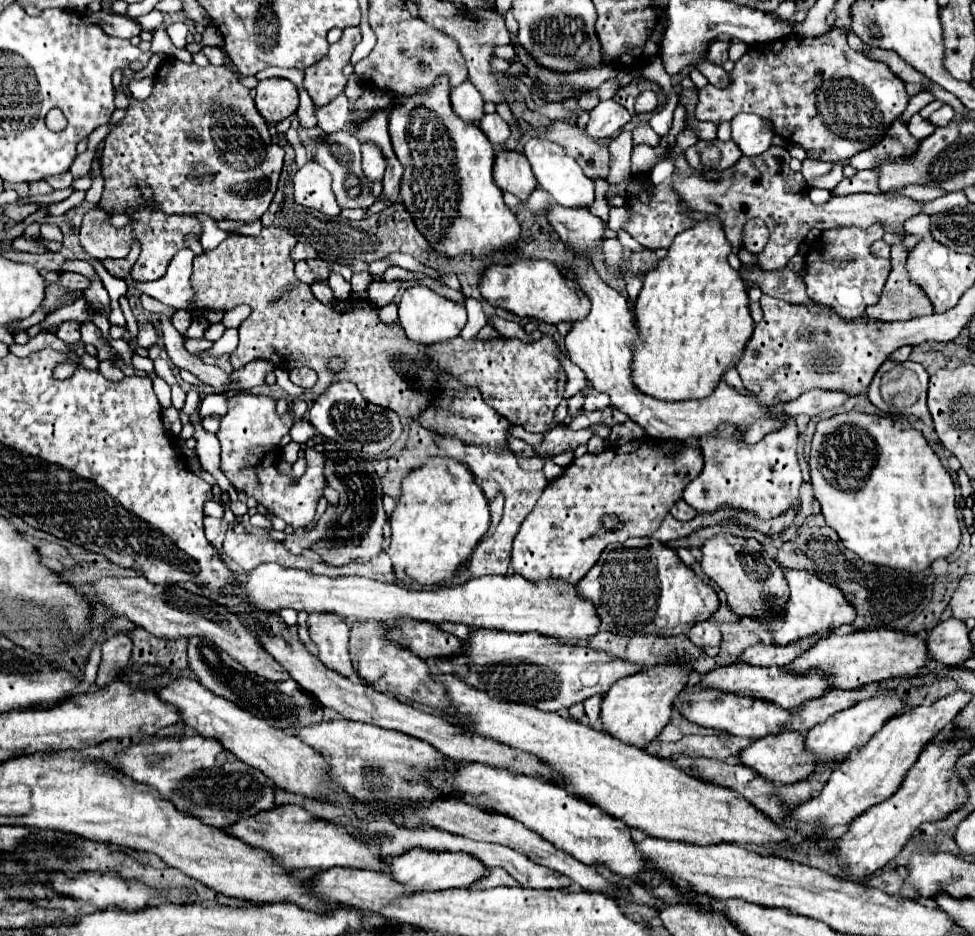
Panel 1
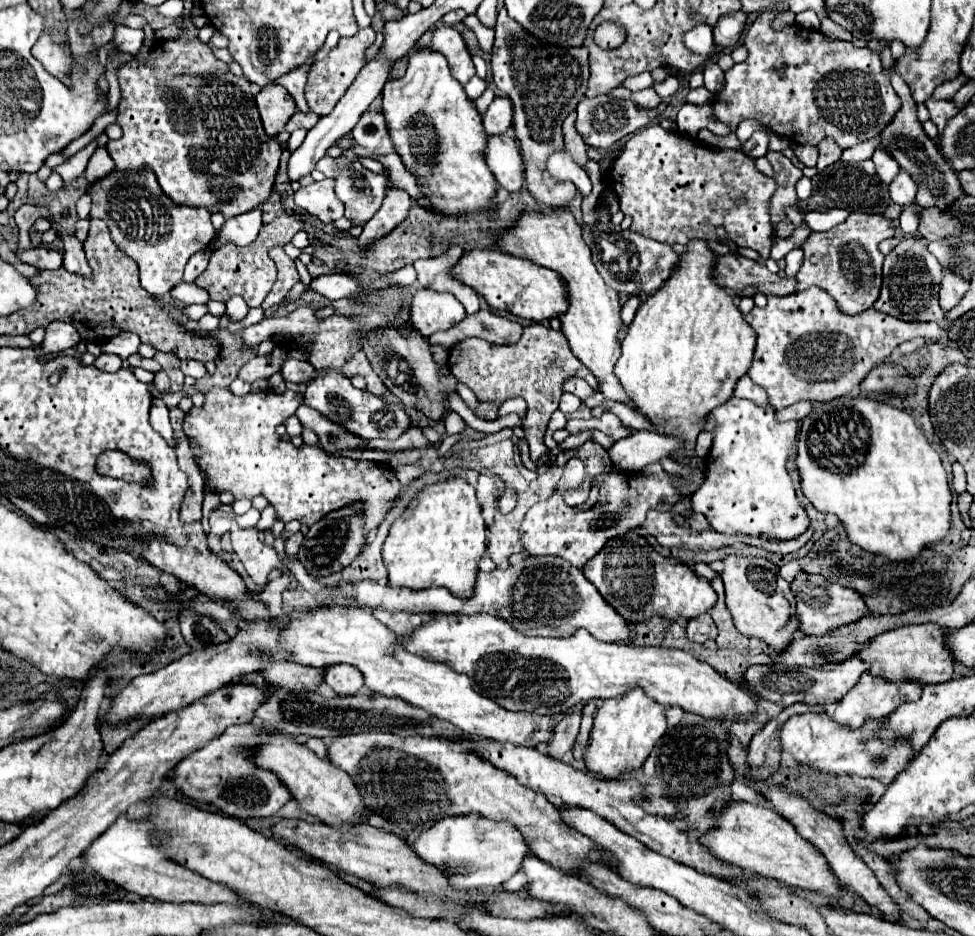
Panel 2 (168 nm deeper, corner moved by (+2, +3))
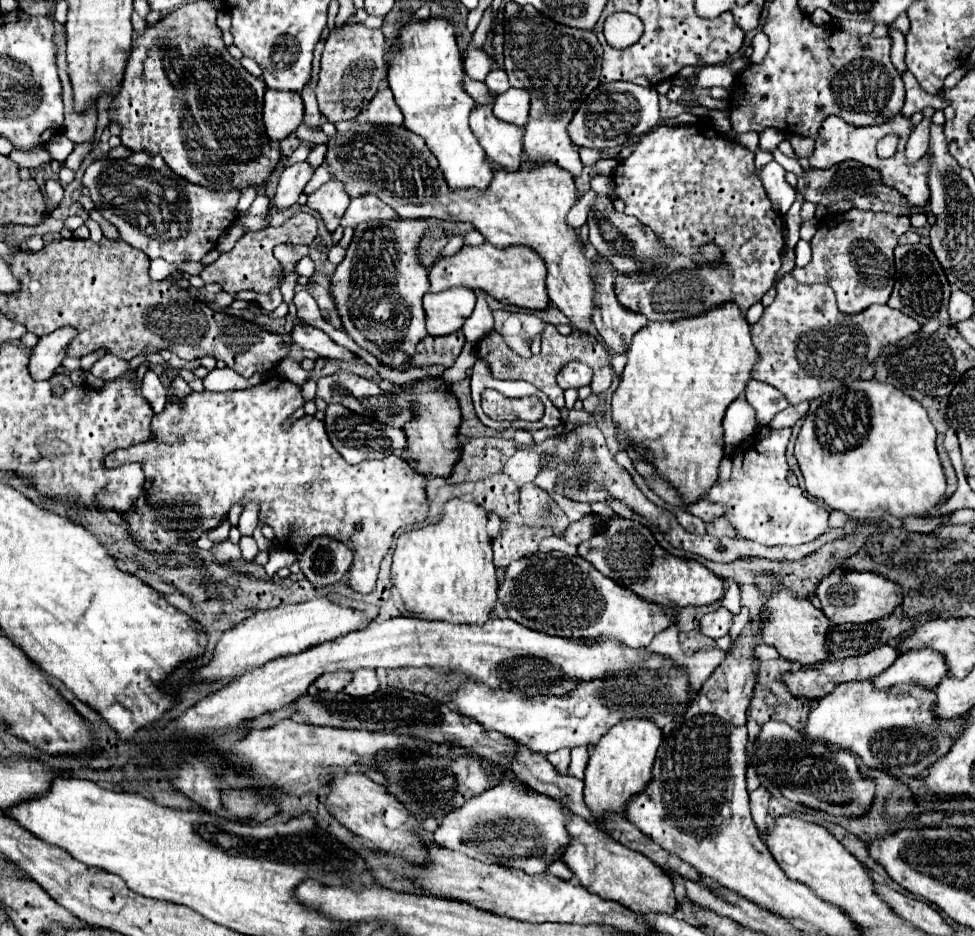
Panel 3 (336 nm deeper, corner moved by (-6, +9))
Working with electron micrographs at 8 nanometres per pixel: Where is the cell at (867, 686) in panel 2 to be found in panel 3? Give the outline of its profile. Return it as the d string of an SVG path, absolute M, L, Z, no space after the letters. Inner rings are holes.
M920 648L900 654L896 662L872 682L876 688L890 688L894 684L920 684L926 688L936 688L946 674L948 666L944 656L932 648Z

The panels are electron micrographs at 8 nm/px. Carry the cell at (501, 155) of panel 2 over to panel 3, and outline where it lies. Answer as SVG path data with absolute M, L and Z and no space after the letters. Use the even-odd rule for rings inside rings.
M494 100L488 104L476 104L470 114L470 128L494 164L518 170L522 166L524 128L498 120L492 114L492 106Z

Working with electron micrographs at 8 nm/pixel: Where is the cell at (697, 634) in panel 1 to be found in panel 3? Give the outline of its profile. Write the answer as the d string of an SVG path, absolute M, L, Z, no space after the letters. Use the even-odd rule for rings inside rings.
M718 608L716 612L702 616L702 620L700 620L700 632L714 640L726 636L730 626L732 626L732 614L726 608Z

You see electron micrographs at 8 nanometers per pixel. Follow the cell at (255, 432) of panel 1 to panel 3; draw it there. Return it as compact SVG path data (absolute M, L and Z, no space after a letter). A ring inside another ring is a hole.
M270 376L246 390L192 392L180 400L180 404L168 400L166 408L152 418L152 440L136 444L134 448L116 450L104 460L106 468L136 462L146 474L144 500L138 500L128 514L122 514L122 520L132 534L132 542L146 552L156 554L170 554L174 544L190 548L200 536L214 530L234 504L242 504L244 508L248 502L256 502L260 518L274 528L276 546L292 550L298 544L308 544L316 536L336 538L354 552L346 584L360 594L374 592L380 562L384 560L396 530L424 522L428 516L428 480L396 454L384 460L366 460L356 466L348 464L330 444L324 422L316 416L305 415L286 430L284 422L302 406L304 398L300 386L282 376Z

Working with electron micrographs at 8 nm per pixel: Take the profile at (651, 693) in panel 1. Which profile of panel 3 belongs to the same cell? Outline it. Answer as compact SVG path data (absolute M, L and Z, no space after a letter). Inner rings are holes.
M622 720L602 736L590 756L584 778L584 800L598 822L604 820L606 814L624 816L628 802L644 792L646 784L652 780L652 766L660 742L662 730L650 720Z

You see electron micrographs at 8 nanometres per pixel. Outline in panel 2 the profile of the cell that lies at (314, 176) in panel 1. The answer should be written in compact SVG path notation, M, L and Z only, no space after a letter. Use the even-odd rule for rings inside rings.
M324 178L320 182L312 182L308 186L300 186L294 194L294 202L298 208L318 216L322 222L332 222L344 216L344 204L336 198L332 190L332 178Z

